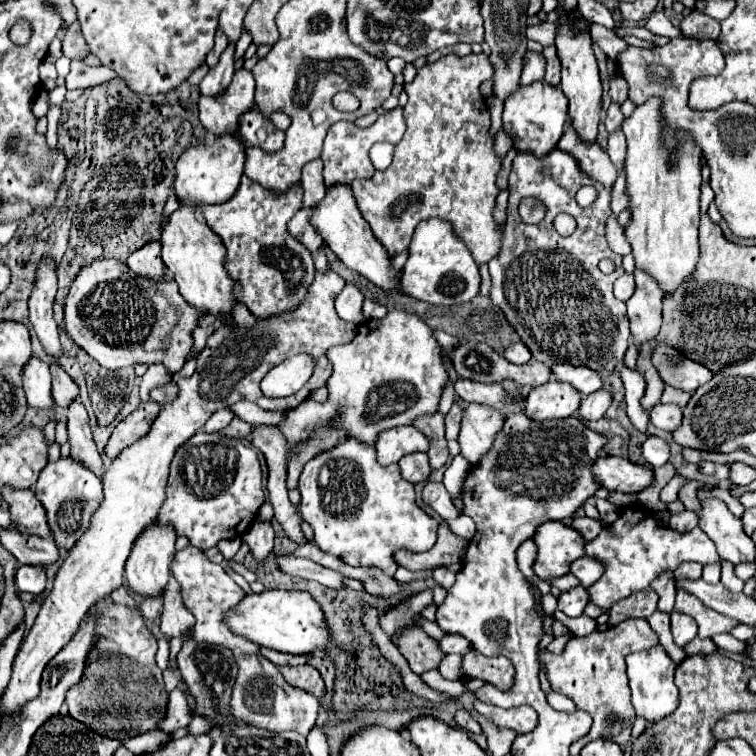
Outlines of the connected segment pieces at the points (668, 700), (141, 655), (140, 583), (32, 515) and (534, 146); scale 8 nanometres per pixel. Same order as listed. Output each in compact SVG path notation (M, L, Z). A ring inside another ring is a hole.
M663 646L627 656L627 674L633 692L633 708L635 714L643 716L647 724L655 724L655 720L663 720L663 716L669 716L679 706L679 692L673 682L675 668L677 664L667 656Z
M101 600L89 612L89 616L95 614L99 614L99 642L87 658L83 680L67 692L65 702L69 704L69 712L97 734L115 740L129 740L137 734L151 732L165 718L169 702L163 670L155 662L157 640L135 608Z
M157 522L153 526L149 526L139 540L135 542L135 548L125 564L125 580L129 582L129 588L143 596L143 598L151 598L151 596L163 596L163 590L171 578L171 560L175 556L175 532L171 528L159 526Z
M5 488L3 500L9 504L9 514L15 524L19 524L19 532L23 534L35 534L41 538L49 538L51 530L47 524L45 510L41 502L35 498L35 492L31 488L17 490L17 488Z
M535 82L529 86L521 86L505 100L503 110L503 130L513 140L513 150L529 152L535 158L547 156L547 152L555 150L563 126L567 120L567 98L561 88L553 88L547 82Z

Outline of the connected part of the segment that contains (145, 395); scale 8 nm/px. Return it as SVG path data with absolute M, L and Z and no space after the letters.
M159 364L149 366L149 370L141 378L141 402L149 402L149 392L157 386L167 384L169 380L171 380L171 376L167 376L163 366L159 366Z

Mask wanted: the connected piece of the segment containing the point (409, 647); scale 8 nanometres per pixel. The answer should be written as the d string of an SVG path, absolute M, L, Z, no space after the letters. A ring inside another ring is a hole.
M413 626L411 630L407 628L407 634L399 632L395 644L397 644L399 652L407 658L407 662L415 674L423 674L427 670L437 670L441 660L445 658L437 640L427 636L417 626Z

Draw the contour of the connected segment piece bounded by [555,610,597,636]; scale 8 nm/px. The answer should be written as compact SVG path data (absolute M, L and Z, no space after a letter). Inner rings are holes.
M555 612L555 618L557 620L561 620L575 636L587 636L587 634L591 634L591 632L595 632L597 630L597 622L595 620L591 620L589 616L577 616L577 618L569 618L569 616L565 616L563 612Z

